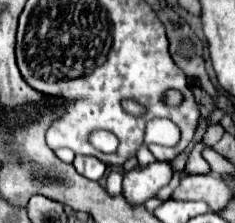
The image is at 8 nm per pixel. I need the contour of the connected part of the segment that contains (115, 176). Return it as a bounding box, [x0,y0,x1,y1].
[106,172,122,196]

